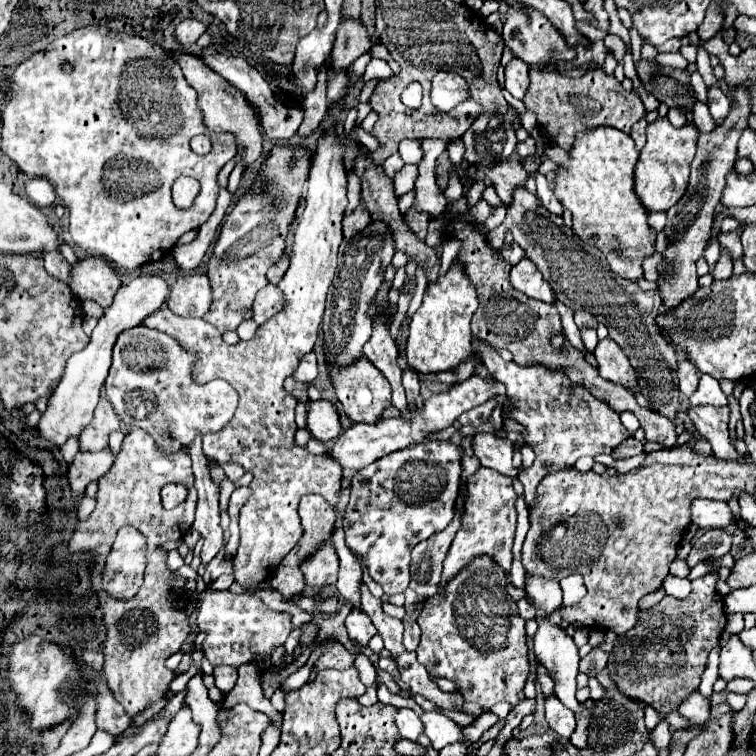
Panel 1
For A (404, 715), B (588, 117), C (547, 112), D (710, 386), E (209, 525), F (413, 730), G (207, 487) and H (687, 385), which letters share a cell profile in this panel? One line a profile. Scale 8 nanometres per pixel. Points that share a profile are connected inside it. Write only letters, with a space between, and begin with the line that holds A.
A F
B C
D
E G
H

